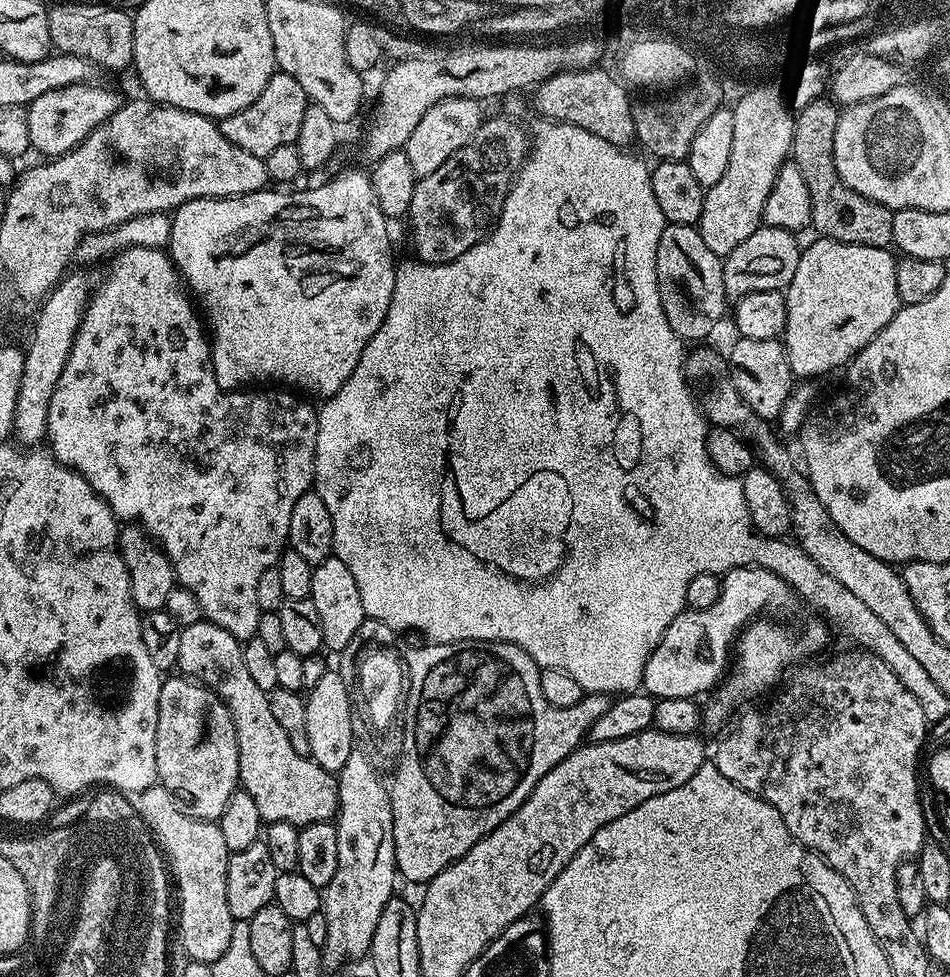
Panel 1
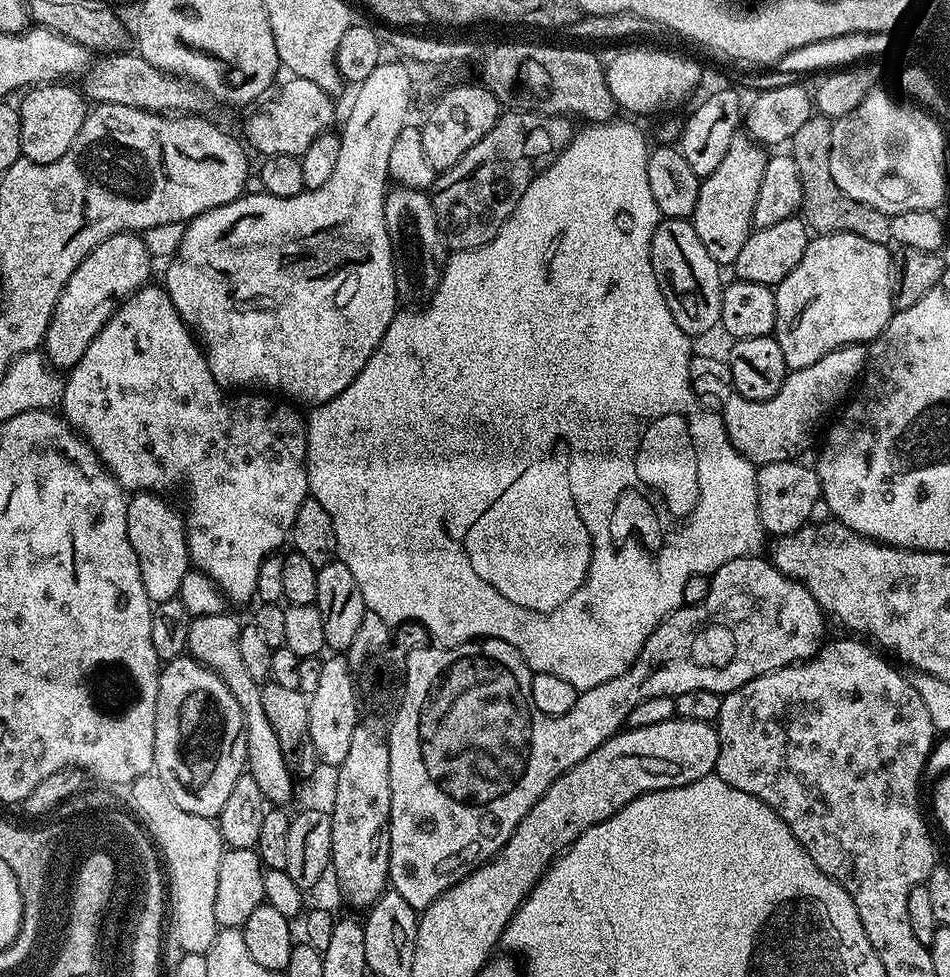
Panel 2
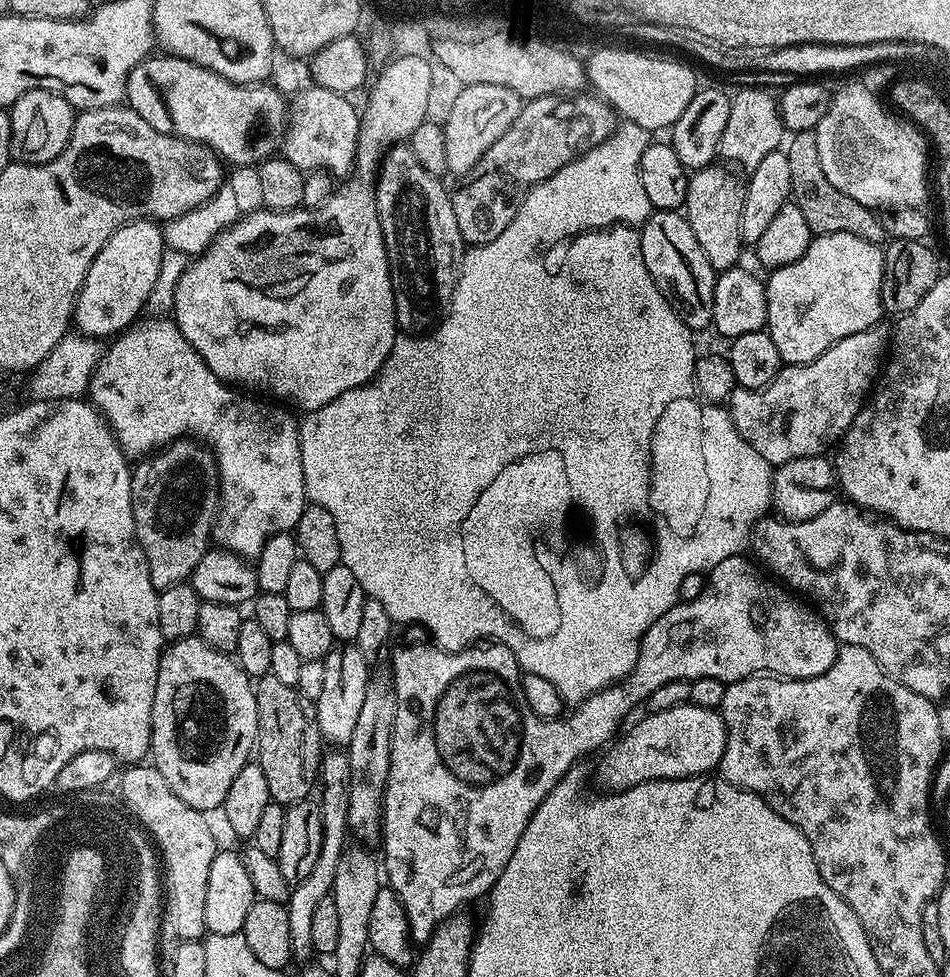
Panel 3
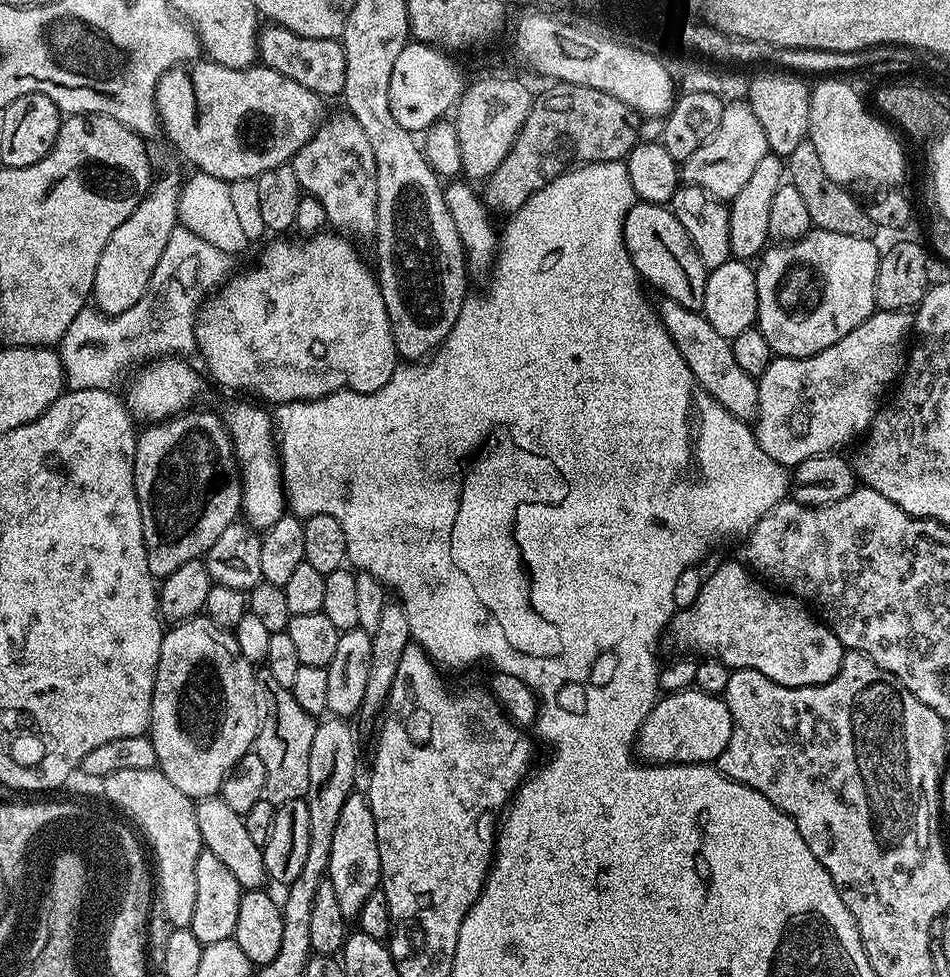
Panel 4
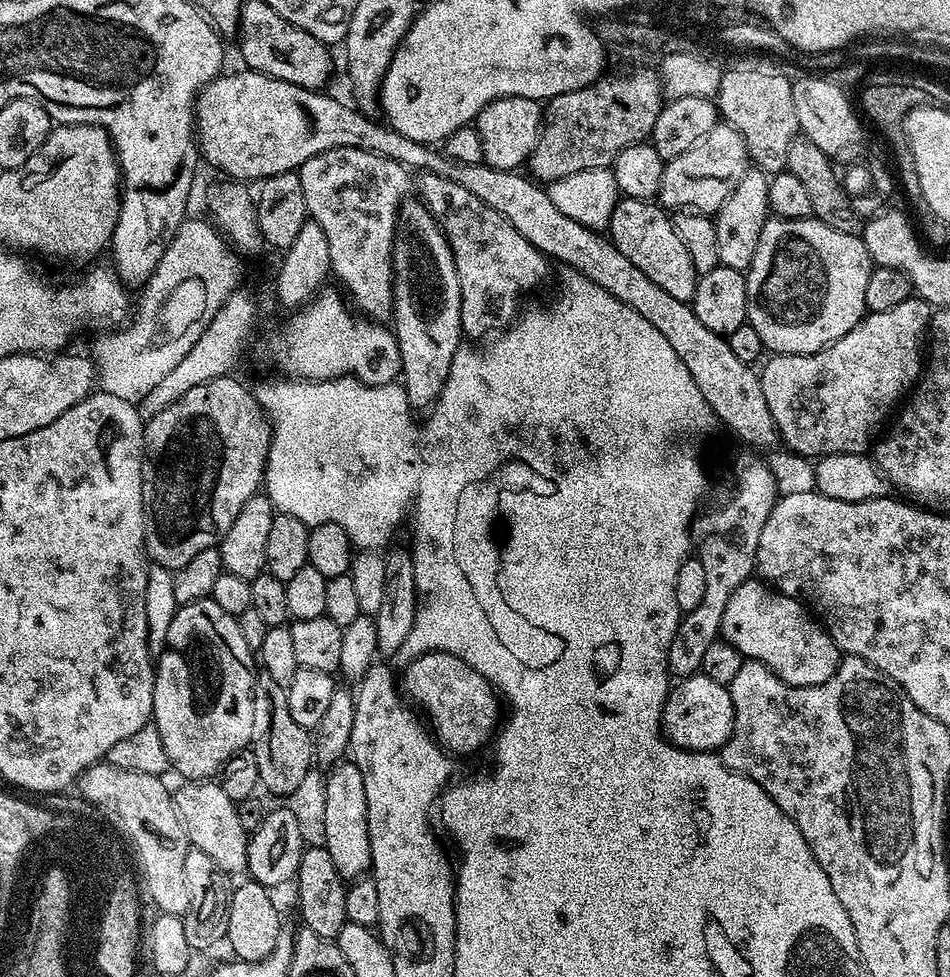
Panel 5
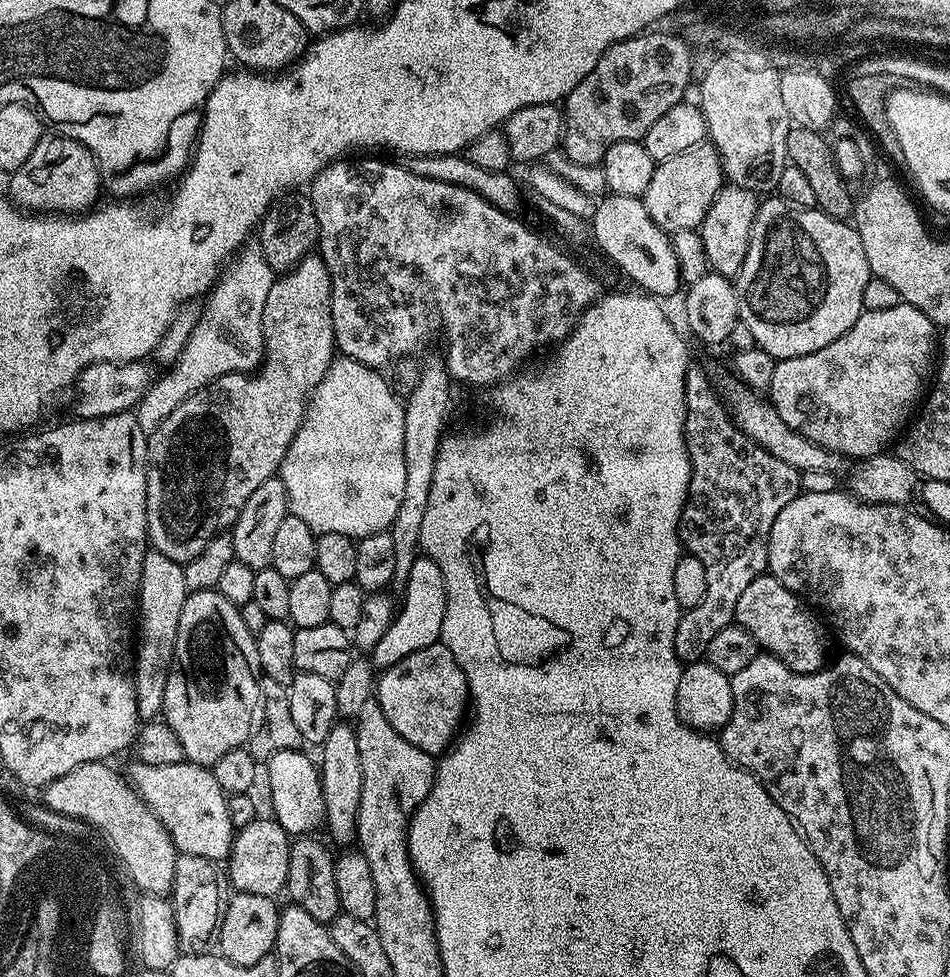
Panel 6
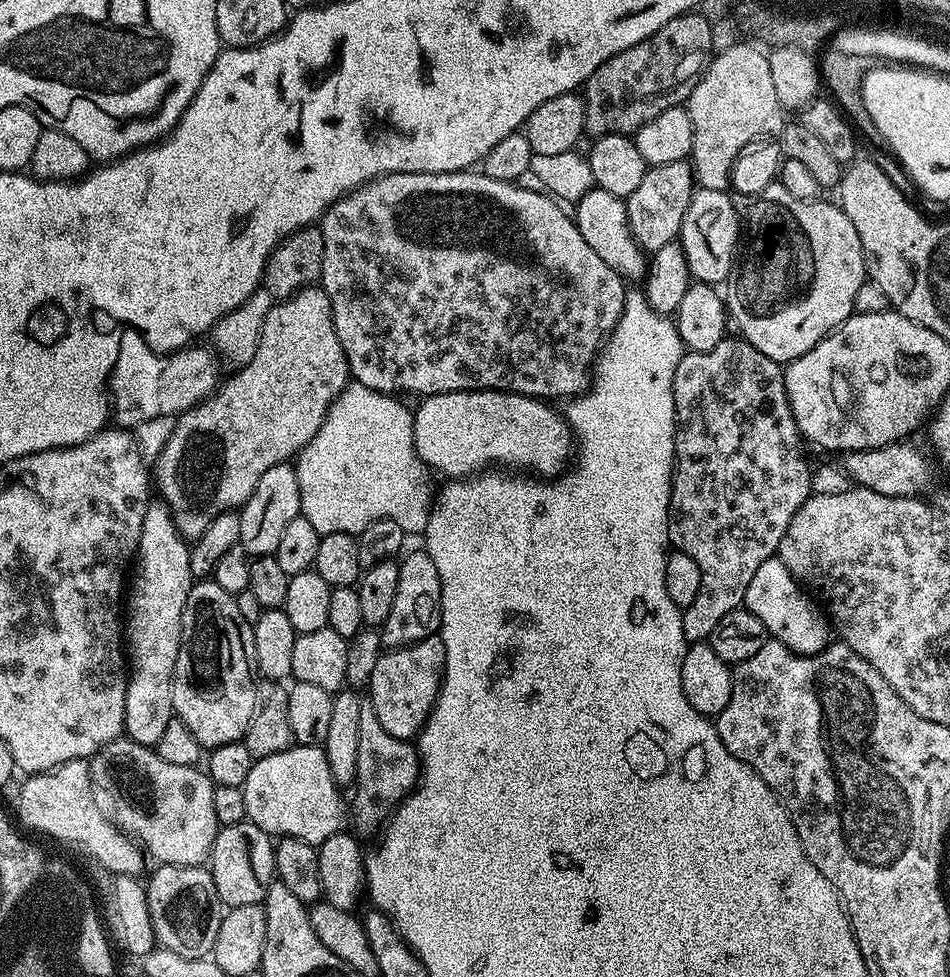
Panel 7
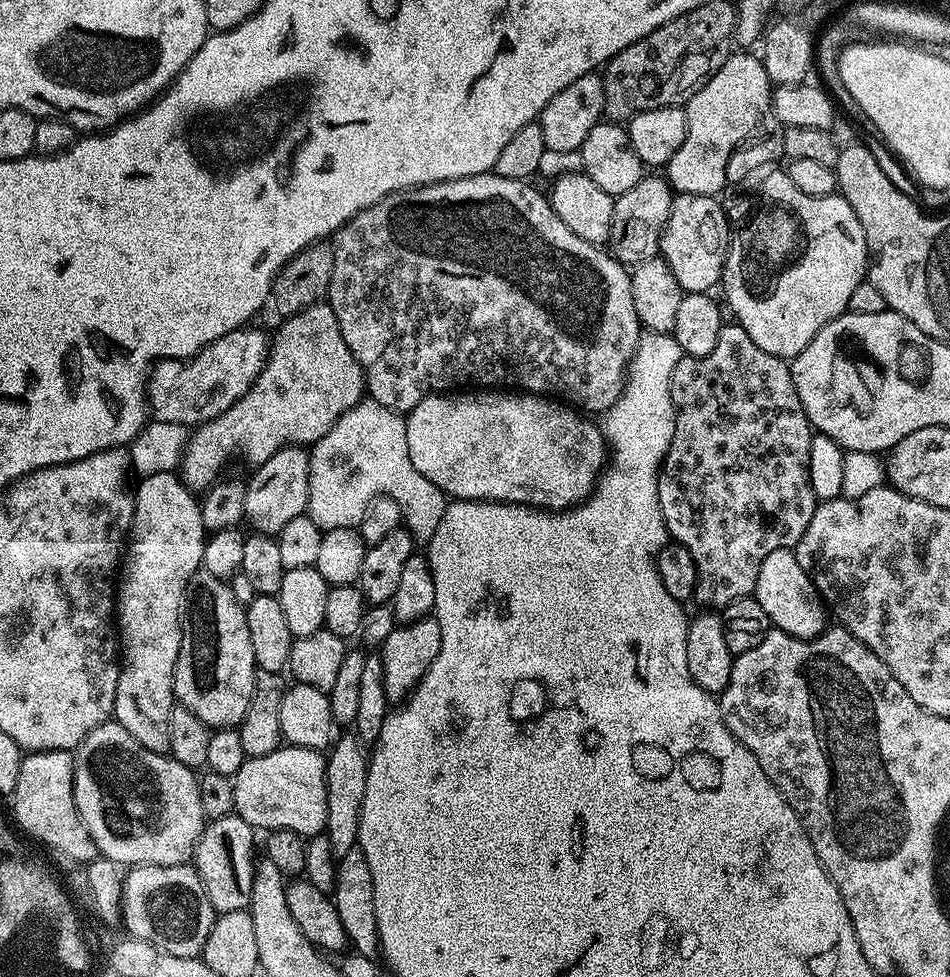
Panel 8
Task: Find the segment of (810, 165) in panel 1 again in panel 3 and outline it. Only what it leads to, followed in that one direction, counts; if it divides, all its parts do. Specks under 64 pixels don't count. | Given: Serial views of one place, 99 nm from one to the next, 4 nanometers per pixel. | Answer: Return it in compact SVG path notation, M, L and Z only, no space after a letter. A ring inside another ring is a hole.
M815 131L797 132L791 139L786 144L786 151L790 158L790 186L792 187L790 200L798 206L798 210L802 210L806 218L806 226L810 226L812 233L816 236L854 234L854 238L883 245L886 240L883 219L862 202L854 202L854 198L839 192L830 182L830 178L826 178L822 170L822 162L818 158Z

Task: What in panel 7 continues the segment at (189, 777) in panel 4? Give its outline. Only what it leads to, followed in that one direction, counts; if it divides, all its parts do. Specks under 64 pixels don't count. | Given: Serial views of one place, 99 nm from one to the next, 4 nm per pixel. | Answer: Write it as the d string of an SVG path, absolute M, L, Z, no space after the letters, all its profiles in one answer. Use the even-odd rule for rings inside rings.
M211 578L193 583L182 610L182 638L178 650L178 662L174 666L174 706L175 719L186 722L190 734L198 738L201 749L211 750L243 741L254 714L254 698L257 681L254 677L254 634L252 625L242 618L236 605L236 597L231 596Z

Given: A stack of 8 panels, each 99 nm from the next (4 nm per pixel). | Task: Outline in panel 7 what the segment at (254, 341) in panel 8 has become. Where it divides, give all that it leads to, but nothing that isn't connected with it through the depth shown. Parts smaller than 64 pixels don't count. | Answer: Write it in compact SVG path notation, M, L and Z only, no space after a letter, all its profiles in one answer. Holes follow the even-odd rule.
M128 342L121 343L120 356L112 367L110 377L110 404L114 409L114 420L125 430L134 430L151 420L163 421L164 416L175 418L203 402L221 383L221 361L211 347L189 346L178 352L165 353L154 352L147 346L139 347L135 348Z

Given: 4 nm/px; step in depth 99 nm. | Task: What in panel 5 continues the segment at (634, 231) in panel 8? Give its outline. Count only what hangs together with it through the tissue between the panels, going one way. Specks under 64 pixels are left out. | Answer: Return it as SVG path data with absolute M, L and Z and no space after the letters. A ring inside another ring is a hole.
M717 122L706 139L664 165L659 203L668 210L693 210L715 215L750 166L748 148L727 122Z

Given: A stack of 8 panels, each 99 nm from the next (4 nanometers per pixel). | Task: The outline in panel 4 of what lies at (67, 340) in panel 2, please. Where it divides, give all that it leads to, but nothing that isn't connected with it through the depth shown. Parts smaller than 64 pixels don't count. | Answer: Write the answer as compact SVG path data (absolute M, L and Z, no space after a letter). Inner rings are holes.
M164 176L155 181L151 192L144 200L110 234L110 242L106 242L106 250L102 250L102 258L96 260L96 273L94 274L94 286L91 299L96 300L95 307L105 316L117 316L142 294L146 294L146 286L150 286L150 274L154 274L154 266L158 266L158 258L162 258L162 250L166 250L166 242L170 242L170 234L178 226L179 198L182 180L176 176Z

